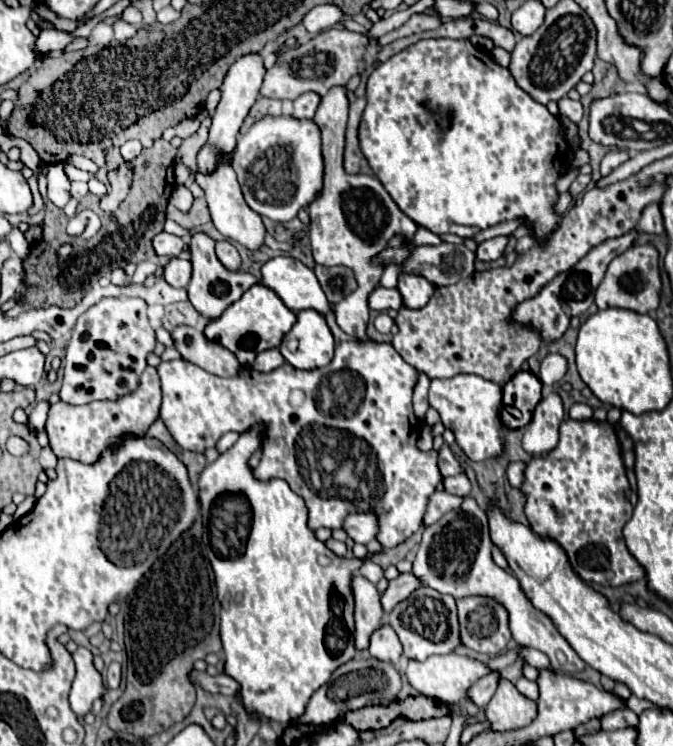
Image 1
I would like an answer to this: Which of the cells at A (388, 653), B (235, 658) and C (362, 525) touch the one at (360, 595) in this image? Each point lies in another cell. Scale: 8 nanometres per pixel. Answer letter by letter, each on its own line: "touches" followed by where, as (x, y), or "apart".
A: touches (371, 635)
B: touches (353, 611)
C: apart

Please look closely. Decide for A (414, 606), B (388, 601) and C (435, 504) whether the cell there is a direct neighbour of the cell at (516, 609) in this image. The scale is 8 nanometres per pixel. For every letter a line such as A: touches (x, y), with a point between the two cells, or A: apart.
A: touches (438, 591)
B: touches (415, 577)
C: touches (445, 514)

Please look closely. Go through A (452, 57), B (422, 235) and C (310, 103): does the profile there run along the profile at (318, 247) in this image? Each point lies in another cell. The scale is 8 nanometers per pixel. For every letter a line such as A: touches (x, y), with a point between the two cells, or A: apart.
A: touches (394, 201)
B: touches (414, 235)
C: touches (317, 108)

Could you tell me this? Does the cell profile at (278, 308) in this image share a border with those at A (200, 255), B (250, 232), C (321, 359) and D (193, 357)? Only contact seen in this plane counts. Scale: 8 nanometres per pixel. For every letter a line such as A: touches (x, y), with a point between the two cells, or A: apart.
A: touches (233, 302)
B: apart
C: touches (289, 330)
D: touches (223, 346)

